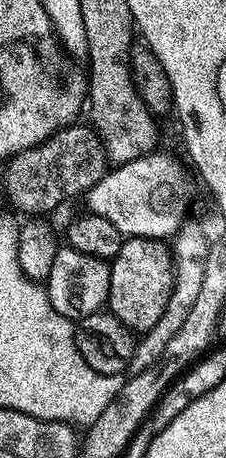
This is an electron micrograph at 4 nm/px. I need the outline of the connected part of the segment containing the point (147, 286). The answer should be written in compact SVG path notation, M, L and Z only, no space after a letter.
M125 238L117 255L110 260L110 289L107 310L133 333L154 329L172 292L172 259L167 242L159 239Z

